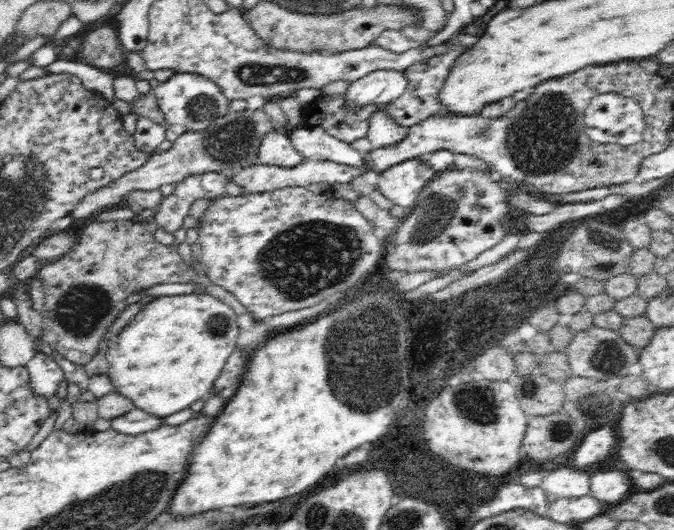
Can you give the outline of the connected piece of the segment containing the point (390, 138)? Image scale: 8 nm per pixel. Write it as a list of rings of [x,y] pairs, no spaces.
[[[378,107],[370,113],[367,138],[373,148],[384,148],[400,142],[407,135],[408,130],[409,127],[400,125],[386,109]]]

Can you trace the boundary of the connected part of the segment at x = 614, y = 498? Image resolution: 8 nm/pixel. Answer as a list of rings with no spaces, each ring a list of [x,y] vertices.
[[[598,470],[590,476],[589,481],[588,494],[607,507],[618,504],[635,490],[630,476],[618,470]]]

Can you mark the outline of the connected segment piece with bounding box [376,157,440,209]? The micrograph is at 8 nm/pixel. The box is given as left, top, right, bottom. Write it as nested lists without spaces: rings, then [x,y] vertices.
[[[411,158],[382,171],[376,186],[394,204],[411,209],[420,192],[439,173],[426,159]]]

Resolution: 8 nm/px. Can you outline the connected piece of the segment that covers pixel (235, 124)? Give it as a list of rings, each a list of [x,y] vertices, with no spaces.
[[[248,109],[228,112],[224,118],[218,118],[206,130],[198,132],[179,130],[179,137],[168,150],[152,153],[140,168],[127,172],[108,186],[98,188],[96,192],[84,196],[70,216],[86,218],[90,214],[95,215],[105,208],[116,206],[133,190],[151,191],[163,184],[174,184],[192,173],[236,172],[242,167],[249,166],[248,162],[257,157],[262,134],[271,131],[274,124],[275,122],[265,111]]]

